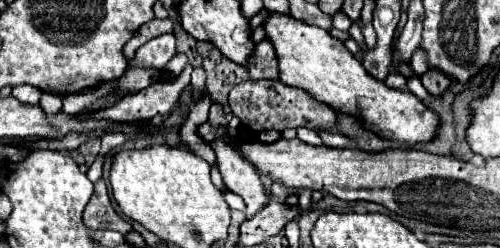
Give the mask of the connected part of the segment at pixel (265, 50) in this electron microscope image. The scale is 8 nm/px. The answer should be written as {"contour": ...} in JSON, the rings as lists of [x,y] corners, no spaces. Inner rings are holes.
{"contour":[[[263,40],[261,44],[255,46],[253,56],[249,56],[245,64],[249,78],[251,80],[277,80],[279,78],[279,68],[277,68],[277,56],[269,40]]]}

